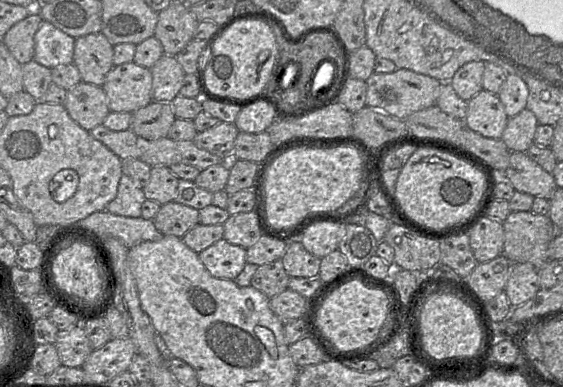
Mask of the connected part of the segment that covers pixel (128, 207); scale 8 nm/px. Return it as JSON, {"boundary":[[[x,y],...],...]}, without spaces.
{"boundary":[[[124,174],[121,176],[116,197],[107,205],[106,210],[121,216],[141,217],[142,205],[147,200],[143,188]]]}

